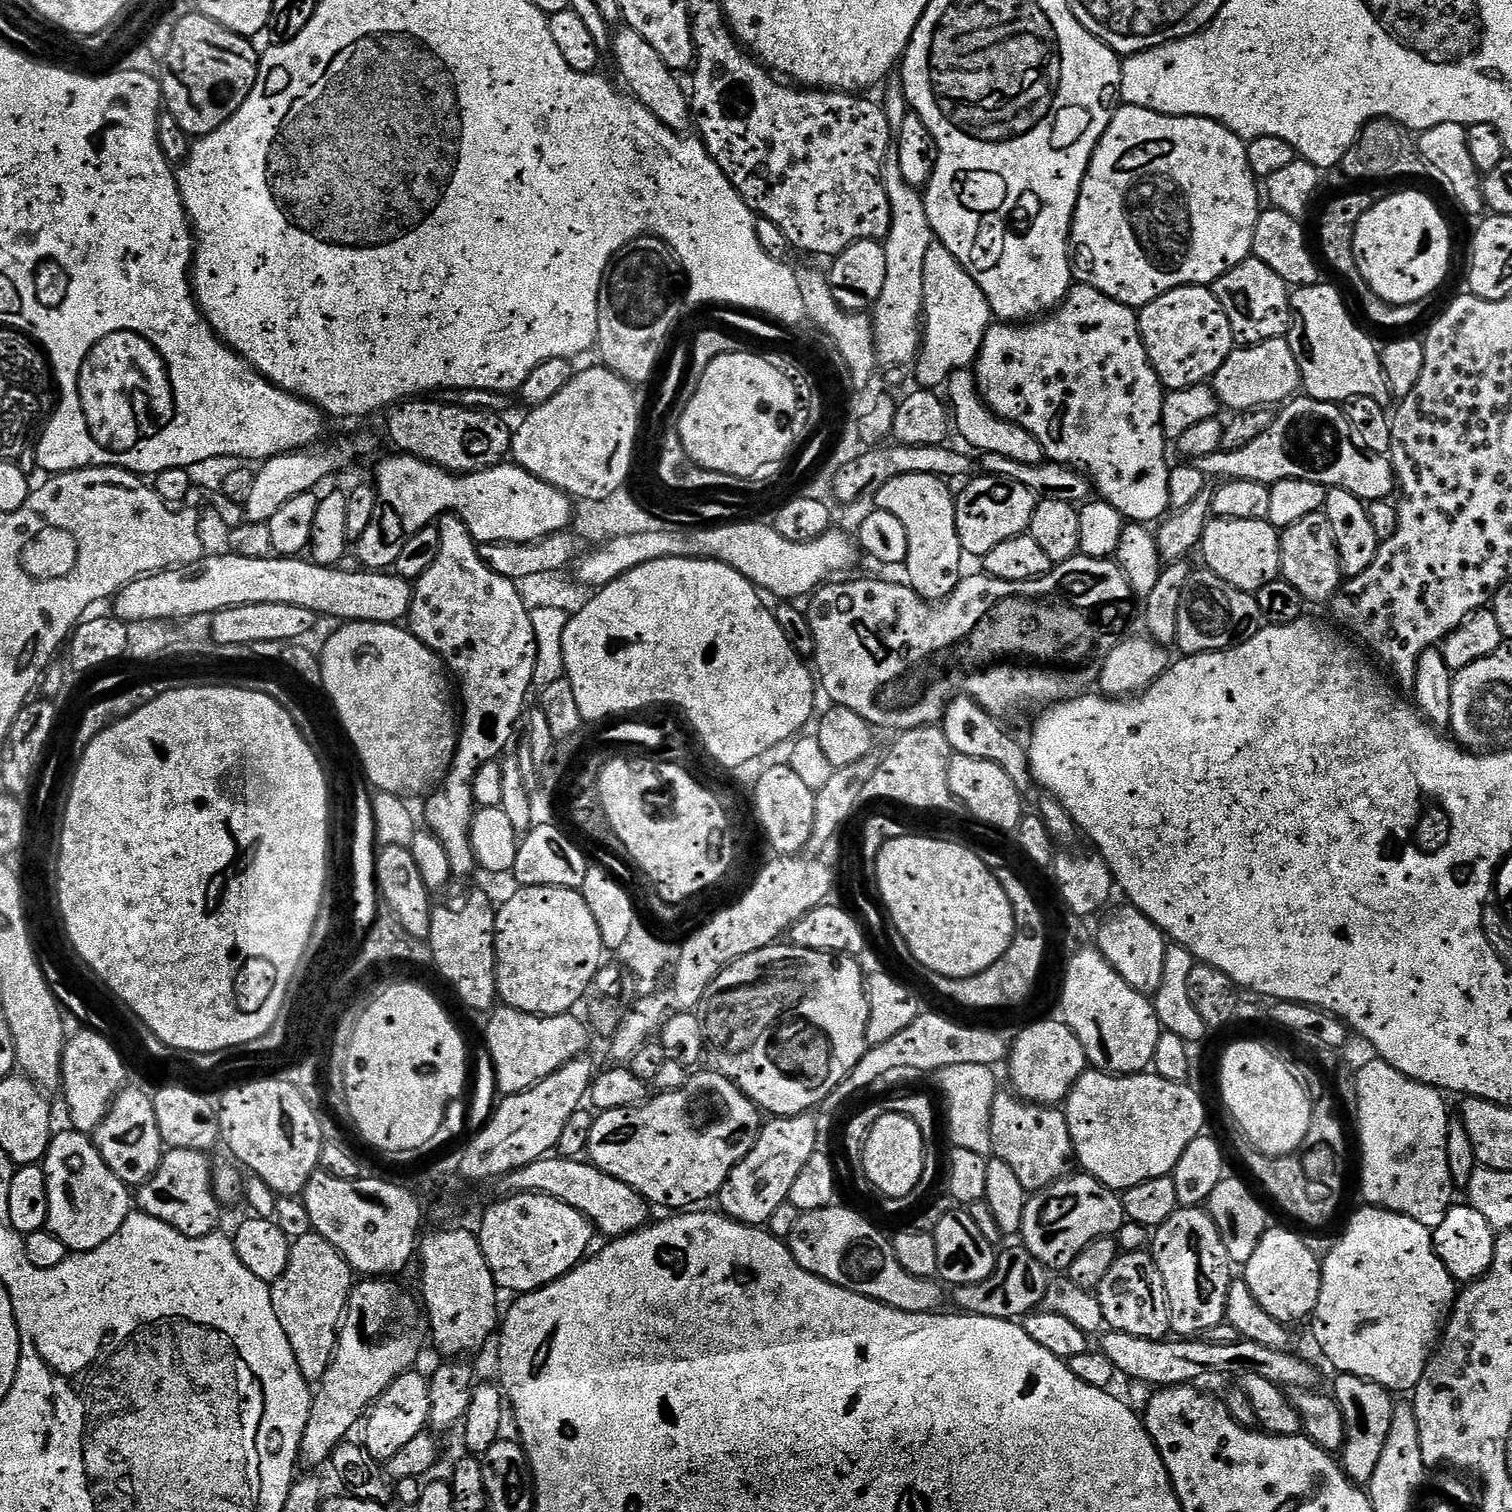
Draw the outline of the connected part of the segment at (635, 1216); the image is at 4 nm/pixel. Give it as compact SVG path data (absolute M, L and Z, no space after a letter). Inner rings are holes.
M549 1154L540 1160L530 1162L530 1166L522 1166L508 1173L499 1181L501 1193L537 1192L550 1198L558 1198L558 1202L566 1202L566 1206L574 1206L585 1218L592 1221L592 1227L604 1238L619 1238L638 1232L649 1223L650 1205L639 1192L626 1186L618 1178L598 1170L587 1159L567 1160L564 1156Z

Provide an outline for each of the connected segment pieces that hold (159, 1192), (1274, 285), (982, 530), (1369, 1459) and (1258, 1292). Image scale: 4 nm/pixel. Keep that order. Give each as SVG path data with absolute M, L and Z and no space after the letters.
M168 1148L160 1160L158 1170L138 1189L139 1211L158 1218L174 1230L186 1234L186 1238L211 1236L220 1224L222 1205L212 1188L213 1165L208 1164L209 1157L203 1152Z
M1255 258L1242 261L1216 280L1214 291L1230 322L1232 338L1237 345L1261 344L1287 337L1292 322L1290 285L1278 278L1266 262Z
M980 474L969 479L964 493L956 496L956 525L960 546L969 557L982 558L994 546L1001 545L1010 538L1025 535L1031 529L1032 515L1038 498L1022 482L1010 478Z
M1340 1374L1335 1378L1337 1380L1334 1395L1338 1406L1342 1410L1342 1418L1346 1422L1346 1438L1342 1449L1342 1467L1346 1475L1352 1479L1353 1484L1366 1486L1374 1474L1374 1469L1378 1467L1378 1458L1382 1458L1382 1446L1386 1446L1386 1434L1390 1434L1394 1396L1388 1389L1357 1376Z
M1272 1226L1258 1242L1257 1250L1248 1264L1243 1265L1242 1279L1250 1286L1254 1298L1258 1298L1258 1306L1262 1306L1270 1318L1292 1326L1295 1320L1307 1321L1315 1313L1321 1271L1321 1257L1312 1253L1311 1246L1298 1233Z

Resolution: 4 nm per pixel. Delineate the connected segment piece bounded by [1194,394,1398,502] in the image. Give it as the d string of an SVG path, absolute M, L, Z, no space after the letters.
M1300 394L1287 401L1279 412L1270 430L1266 430L1262 438L1254 438L1250 446L1234 452L1221 450L1206 454L1198 458L1194 466L1205 478L1257 480L1269 486L1290 478L1318 482L1327 489L1346 490L1365 502L1388 500L1391 492L1397 491L1396 471L1392 469L1391 459L1374 454L1360 443L1352 423L1344 417L1343 407Z

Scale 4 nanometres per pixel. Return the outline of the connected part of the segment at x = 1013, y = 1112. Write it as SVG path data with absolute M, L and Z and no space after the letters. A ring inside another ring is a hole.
M1001 1091L994 1098L992 1107L992 1150L995 1159L1006 1162L1010 1170L1018 1174L1025 1190L1051 1189L1053 1184L1069 1175L1068 1163L1074 1160L1067 1115L1059 1107L1034 1104L1008 1092Z

